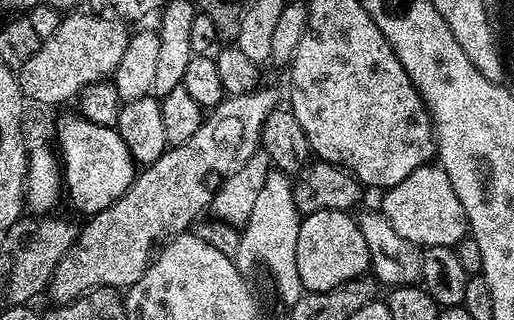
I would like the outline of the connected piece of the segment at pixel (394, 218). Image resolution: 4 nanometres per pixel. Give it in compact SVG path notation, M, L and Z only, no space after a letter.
M436 164L419 166L402 184L394 184L383 191L384 206L382 212L386 220L390 220L390 228L398 232L398 236L406 236L414 245L427 248L430 246L457 246L463 238L469 237L468 217L462 208L462 200L458 200L458 192L454 192L454 184L446 176L446 172Z

